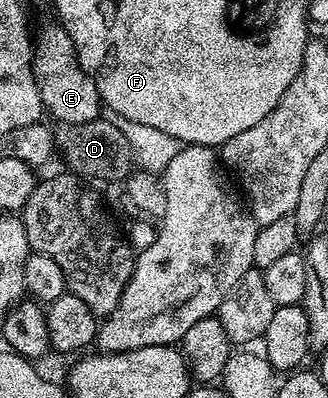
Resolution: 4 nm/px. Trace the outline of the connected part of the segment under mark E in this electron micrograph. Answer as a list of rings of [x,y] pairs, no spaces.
[[[51,21],[42,32],[37,32],[32,43],[32,62],[36,89],[40,89],[42,110],[51,115],[55,124],[84,125],[88,121],[99,118],[104,104],[92,77],[84,73],[78,60],[76,45],[72,37],[63,29],[61,23]]]

